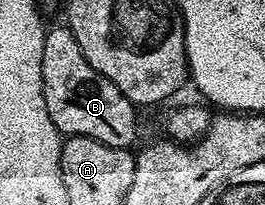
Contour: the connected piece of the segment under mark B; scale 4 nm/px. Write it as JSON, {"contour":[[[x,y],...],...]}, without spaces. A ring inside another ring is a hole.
{"contour":[[[50,28],[43,43],[43,99],[47,103],[47,115],[55,123],[58,133],[69,137],[87,136],[115,149],[130,148],[137,137],[138,110],[129,102],[127,95],[111,83],[99,71],[87,63],[75,35],[67,28]]]}

